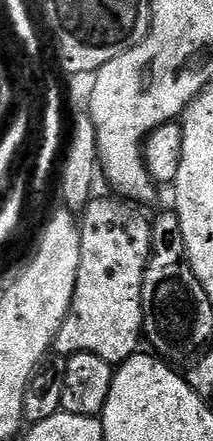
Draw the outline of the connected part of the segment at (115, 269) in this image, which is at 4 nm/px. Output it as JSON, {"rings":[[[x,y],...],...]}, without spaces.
{"rings":[[[96,196],[87,202],[87,206],[81,211],[81,220],[79,221],[79,234],[81,235],[81,263],[77,267],[77,287],[73,287],[73,303],[61,323],[61,327],[55,336],[53,346],[54,352],[59,352],[60,358],[66,359],[72,357],[74,353],[88,353],[97,355],[97,359],[105,359],[112,367],[118,367],[134,357],[141,349],[141,338],[143,336],[143,304],[141,303],[141,291],[143,290],[143,279],[147,270],[147,263],[151,258],[151,221],[142,213],[138,204],[132,203],[126,199],[114,199],[110,201],[107,197]]]}

